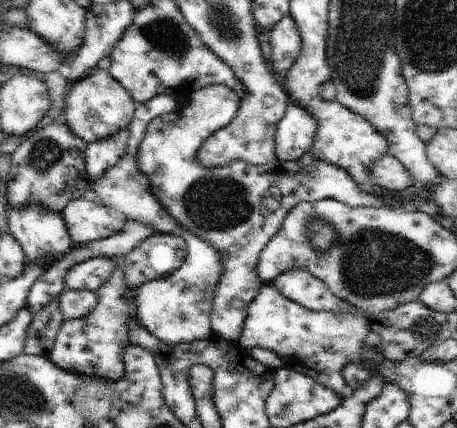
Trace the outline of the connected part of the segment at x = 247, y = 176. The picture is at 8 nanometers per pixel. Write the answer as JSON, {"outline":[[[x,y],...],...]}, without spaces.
{"outline":[[[211,85],[208,87],[203,87],[201,90],[195,91],[190,94],[190,103],[187,105],[181,104],[178,106],[177,110],[167,113],[166,115],[158,116],[150,122],[149,127],[146,130],[144,139],[142,140],[141,146],[139,147],[137,153],[137,164],[139,165],[139,170],[149,176],[151,187],[153,188],[153,194],[156,196],[156,199],[163,205],[163,208],[166,209],[169,214],[183,227],[186,228],[189,232],[192,232],[195,236],[210,242],[217,250],[218,253],[222,256],[224,272],[222,272],[222,277],[217,289],[217,294],[215,295],[213,301],[213,310],[211,317],[211,328],[215,334],[218,334],[222,339],[227,339],[230,342],[238,341],[241,336],[244,322],[246,321],[247,311],[249,305],[254,301],[254,298],[259,294],[259,291],[262,289],[264,282],[258,277],[257,274],[257,265],[259,262],[260,252],[264,249],[264,246],[268,245],[268,242],[278,233],[278,230],[281,228],[281,224],[284,223],[285,217],[290,210],[293,210],[299,203],[303,201],[314,202],[322,201],[327,199],[335,199],[340,203],[346,204],[350,207],[387,207],[388,209],[396,209],[399,207],[405,208],[407,205],[414,205],[414,194],[411,193],[411,190],[404,190],[402,192],[398,191],[388,191],[386,192],[396,192],[397,196],[400,197],[399,200],[394,196],[388,193],[387,195],[374,195],[373,193],[367,193],[363,191],[362,188],[348,175],[348,172],[341,167],[329,164],[327,161],[322,161],[319,158],[311,163],[309,166],[301,164],[299,160],[296,161],[282,161],[276,162],[275,164],[267,163],[266,165],[252,165],[244,160],[236,160],[232,163],[229,163],[224,167],[204,167],[198,161],[197,151],[202,146],[203,142],[206,141],[209,137],[212,137],[218,130],[225,128],[238,113],[238,110],[241,106],[241,98],[238,97],[230,88],[227,88],[223,85]]]}

